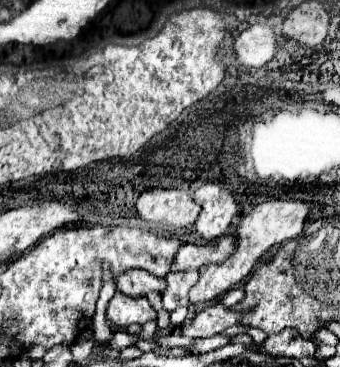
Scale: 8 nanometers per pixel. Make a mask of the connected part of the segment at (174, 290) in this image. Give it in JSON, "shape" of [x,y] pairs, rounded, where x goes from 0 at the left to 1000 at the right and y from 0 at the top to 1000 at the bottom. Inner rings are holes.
{"shape":[[[500,741],[488,747],[488,790],[476,801],[476,828],[488,845],[512,845],[518,834],[553,834],[553,790],[582,768],[582,741]]]}

